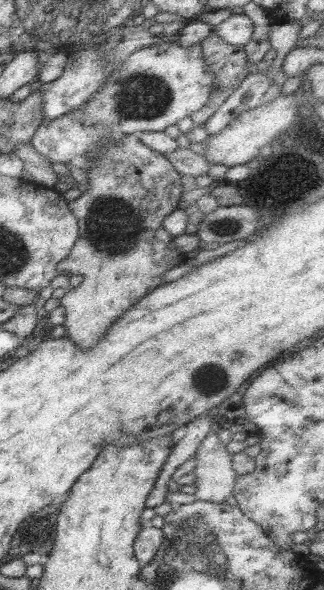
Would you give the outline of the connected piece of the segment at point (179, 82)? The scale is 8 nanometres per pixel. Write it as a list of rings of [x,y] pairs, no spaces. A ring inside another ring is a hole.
[[[167,40],[138,49],[111,70],[85,107],[57,119],[44,118],[31,144],[51,163],[69,164],[73,157],[83,156],[108,133],[129,136],[138,131],[165,131],[209,103],[213,80],[214,75],[205,69],[200,44],[183,47]]]

